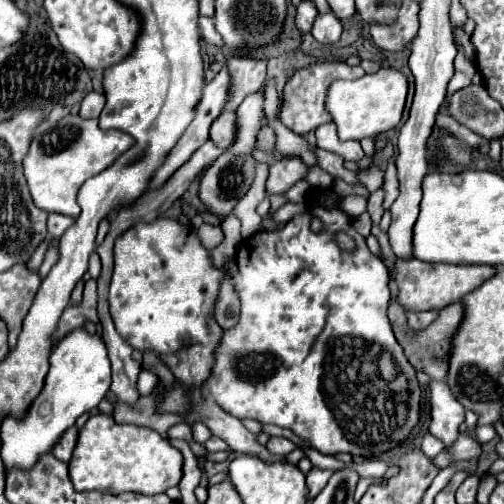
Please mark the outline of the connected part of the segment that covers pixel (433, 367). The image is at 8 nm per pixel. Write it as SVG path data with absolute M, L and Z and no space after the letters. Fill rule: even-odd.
M396 297L392 299L390 307L388 307L388 319L392 323L392 331L398 339L398 343L402 345L408 361L412 363L412 367L416 371L424 371L430 379L444 379L446 377L446 371L448 371L448 351L450 351L450 341L452 341L452 335L456 333L458 329L458 323L462 321L462 305L460 301L456 303L450 303L446 305L444 309L438 311L438 319L428 327L428 329L422 329L420 333L412 331L406 323L406 315L404 315L404 309L398 305ZM430 355L430 359L428 359Z

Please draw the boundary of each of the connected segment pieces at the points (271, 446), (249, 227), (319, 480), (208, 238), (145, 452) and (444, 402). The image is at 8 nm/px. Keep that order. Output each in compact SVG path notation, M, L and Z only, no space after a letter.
M270 437L268 443L266 443L266 449L272 453L272 455L286 455L290 451L296 449L296 445L284 437Z
M258 161L256 169L254 169L254 181L252 181L252 185L240 197L238 205L232 211L240 219L240 223L242 223L242 237L250 237L252 233L258 231L258 225L260 225L262 217L256 213L256 207L262 201L262 191L264 191L266 177L268 177L268 165Z
M312 467L310 473L306 475L306 485L310 489L310 497L316 497L328 483L328 479L332 477L332 471L330 469L318 469L318 467Z
M204 223L204 225L200 227L198 233L200 233L198 237L202 239L202 243L206 245L208 251L212 251L212 249L222 241L222 229L220 229L220 227L214 227L214 225Z
M96 413L90 415L86 425L80 429L68 469L76 491L136 491L144 495L158 495L180 483L182 453L150 427L116 423L112 415Z
M430 381L430 403L430 433L444 443L444 449L450 449L460 435L460 425L464 423L464 407L452 397L444 381Z

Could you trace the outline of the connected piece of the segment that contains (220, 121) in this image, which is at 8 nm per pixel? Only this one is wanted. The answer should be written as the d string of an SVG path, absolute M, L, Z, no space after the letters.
M222 113L218 119L214 119L210 129L210 139L220 149L232 145L232 141L236 139L236 113Z

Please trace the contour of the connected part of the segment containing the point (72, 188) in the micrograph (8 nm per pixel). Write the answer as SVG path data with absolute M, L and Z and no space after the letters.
M66 115L56 123L56 127L34 137L24 157L24 175L34 203L48 213L80 211L80 207L76 205L76 195L82 183L110 167L132 145L134 139L130 139L130 135L126 135L124 131L102 131L98 127L98 119Z

